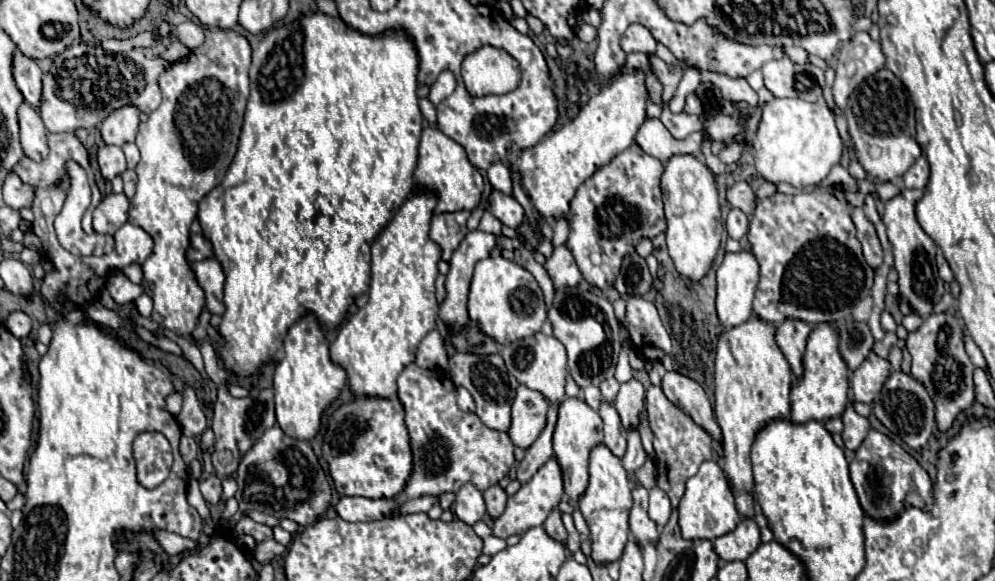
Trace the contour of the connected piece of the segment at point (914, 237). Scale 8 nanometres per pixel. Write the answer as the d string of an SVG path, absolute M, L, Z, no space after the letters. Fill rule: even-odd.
M901 190L897 196L885 202L885 212L883 212L883 222L887 226L887 236L889 242L893 244L893 254L895 254L895 270L899 274L899 290L901 296L915 308L915 312L921 318L927 318L933 310L933 306L941 300L943 296L943 280L937 274L935 266L935 252L937 246L935 242L923 232L915 218L915 204L923 196L923 190Z

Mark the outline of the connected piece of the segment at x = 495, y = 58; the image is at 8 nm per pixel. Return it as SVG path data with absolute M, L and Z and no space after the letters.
M483 46L463 60L463 80L473 96L505 94L519 84L519 68L503 50Z

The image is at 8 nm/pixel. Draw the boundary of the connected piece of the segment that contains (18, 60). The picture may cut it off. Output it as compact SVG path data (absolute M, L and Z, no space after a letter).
M19 50L13 54L13 80L25 102L29 102L33 108L39 108L41 102L41 76L43 72L33 58L27 58Z

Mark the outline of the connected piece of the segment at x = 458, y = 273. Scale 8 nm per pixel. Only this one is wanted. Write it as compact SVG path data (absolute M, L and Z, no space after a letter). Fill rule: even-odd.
M473 230L469 232L449 262L449 276L445 280L447 298L439 308L439 318L455 328L467 324L467 294L473 276L473 268L479 260L487 258L497 246L499 237L494 234Z

